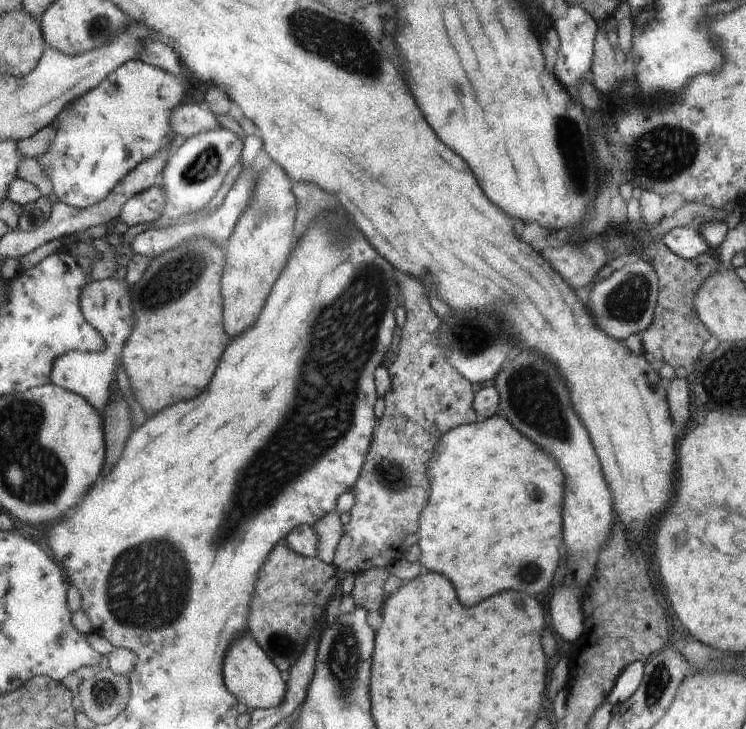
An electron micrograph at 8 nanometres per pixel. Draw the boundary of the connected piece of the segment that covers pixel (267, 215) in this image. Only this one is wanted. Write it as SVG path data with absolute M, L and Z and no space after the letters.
M275 161L257 174L258 183L250 206L243 211L233 236L225 246L226 270L222 276L222 295L225 300L225 324L231 336L239 336L243 330L258 323L266 300L287 266L289 254L293 252L291 244L295 242L295 216L299 202L292 188L293 180Z

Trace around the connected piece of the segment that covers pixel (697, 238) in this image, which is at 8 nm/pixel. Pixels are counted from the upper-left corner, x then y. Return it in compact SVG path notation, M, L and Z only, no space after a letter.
M687 225L685 227L673 227L660 237L660 241L669 252L686 261L693 261L696 256L709 252L709 248L698 230Z

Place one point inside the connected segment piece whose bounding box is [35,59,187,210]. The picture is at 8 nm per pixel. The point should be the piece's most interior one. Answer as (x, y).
(108, 132)

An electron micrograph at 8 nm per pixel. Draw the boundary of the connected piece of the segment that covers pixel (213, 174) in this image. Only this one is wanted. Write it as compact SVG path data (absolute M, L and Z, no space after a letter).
M223 126L186 139L164 168L161 185L165 187L167 193L166 209L164 215L155 223L161 226L167 224L173 226L175 220L181 218L183 214L190 216L192 213L203 211L223 186L229 170L240 163L241 152L243 152L243 139Z

